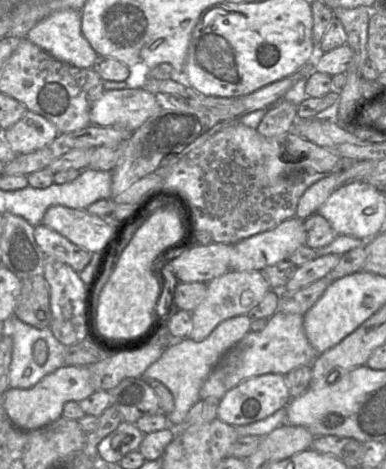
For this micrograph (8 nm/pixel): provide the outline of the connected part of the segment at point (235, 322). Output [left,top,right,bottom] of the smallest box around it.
[144,315,251,427]

